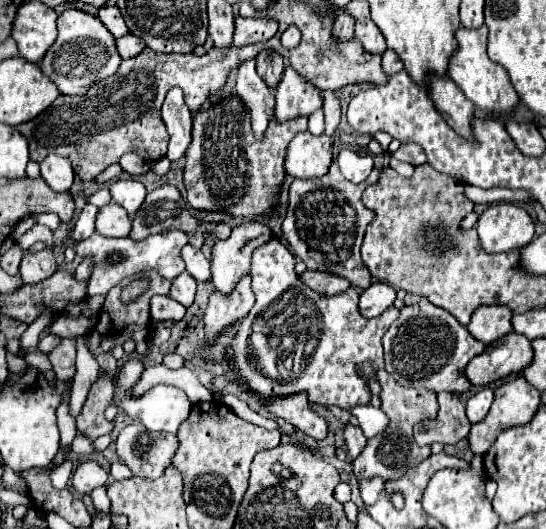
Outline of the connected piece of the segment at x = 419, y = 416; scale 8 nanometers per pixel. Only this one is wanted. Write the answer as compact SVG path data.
M380 370L378 382L382 386L382 394L380 394L382 410L388 414L390 426L388 426L388 432L384 432L384 436L380 436L380 440L368 440L366 448L352 462L352 466L354 466L356 480L372 480L372 478L380 476L382 480L388 482L388 480L396 480L396 478L404 476L404 472L408 472L408 462L420 462L430 456L428 446L424 446L424 448L416 446L416 442L412 438L412 428L414 428L414 424L428 420L430 416L436 416L438 404L436 404L436 394L432 390L404 388L386 370Z

